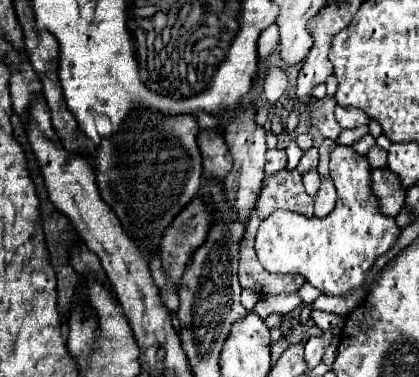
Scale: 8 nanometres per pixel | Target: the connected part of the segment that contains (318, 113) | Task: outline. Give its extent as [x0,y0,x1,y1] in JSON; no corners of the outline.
[310,75,340,139]

